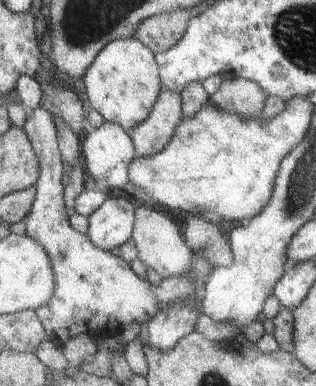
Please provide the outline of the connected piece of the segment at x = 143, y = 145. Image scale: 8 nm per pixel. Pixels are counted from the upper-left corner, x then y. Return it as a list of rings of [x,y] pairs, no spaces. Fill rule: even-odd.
[[[165,86],[150,119],[130,133],[138,155],[152,157],[166,151],[185,118],[183,93]]]

